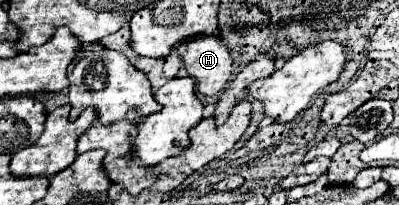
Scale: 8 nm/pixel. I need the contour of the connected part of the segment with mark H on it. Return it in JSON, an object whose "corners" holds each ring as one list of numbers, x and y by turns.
{"corners":[[215,35,183,41,177,47,189,77,195,79,199,93,219,93,231,77,231,55,227,43]]}

